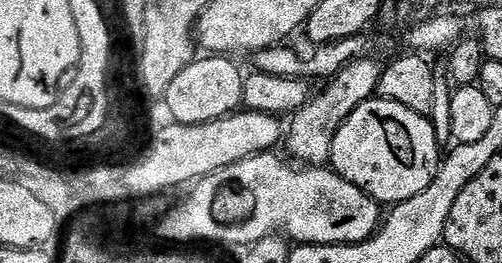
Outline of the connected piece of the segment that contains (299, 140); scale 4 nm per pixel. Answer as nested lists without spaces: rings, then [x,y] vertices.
[[[377,59],[354,60],[340,74],[336,74],[331,80],[325,81],[322,93],[315,95],[306,101],[303,108],[289,117],[288,131],[284,136],[284,145],[291,152],[299,165],[302,166],[326,166],[330,163],[332,154],[332,142],[336,138],[336,130],[344,126],[344,122],[366,100],[371,99],[377,93],[378,83],[382,77],[383,65],[377,64]]]

